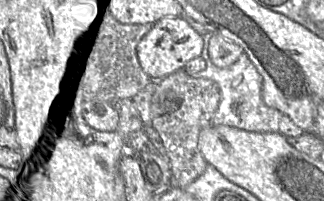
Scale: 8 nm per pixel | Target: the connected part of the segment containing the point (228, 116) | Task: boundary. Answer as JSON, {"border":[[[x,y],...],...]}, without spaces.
{"border":[[[209,34],[203,35],[203,49],[201,56],[205,60],[206,68],[193,77],[205,78],[217,83],[220,89],[220,102],[213,115],[211,125],[226,125],[248,132],[279,133],[279,122],[283,113],[267,106],[262,100],[262,77],[249,57],[243,52],[231,66],[219,68],[213,64],[208,53]]]}

